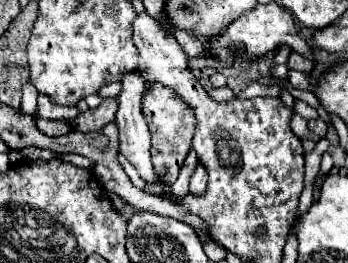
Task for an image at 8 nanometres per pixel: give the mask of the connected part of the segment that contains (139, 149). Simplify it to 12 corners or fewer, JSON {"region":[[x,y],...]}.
{"region":[[120,79],[116,127],[120,153],[148,183],[158,183],[150,161],[150,131],[140,113],[146,79]]}

